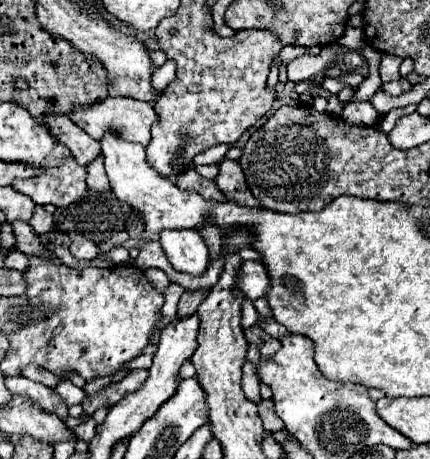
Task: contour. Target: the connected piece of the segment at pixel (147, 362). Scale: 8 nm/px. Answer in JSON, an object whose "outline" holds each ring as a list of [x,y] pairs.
{"outline":[[[152,354],[140,355],[139,357],[133,359],[131,362],[127,362],[127,364],[125,364],[125,366],[123,367],[129,370],[137,368],[149,369],[152,365],[152,359],[153,359]]]}

